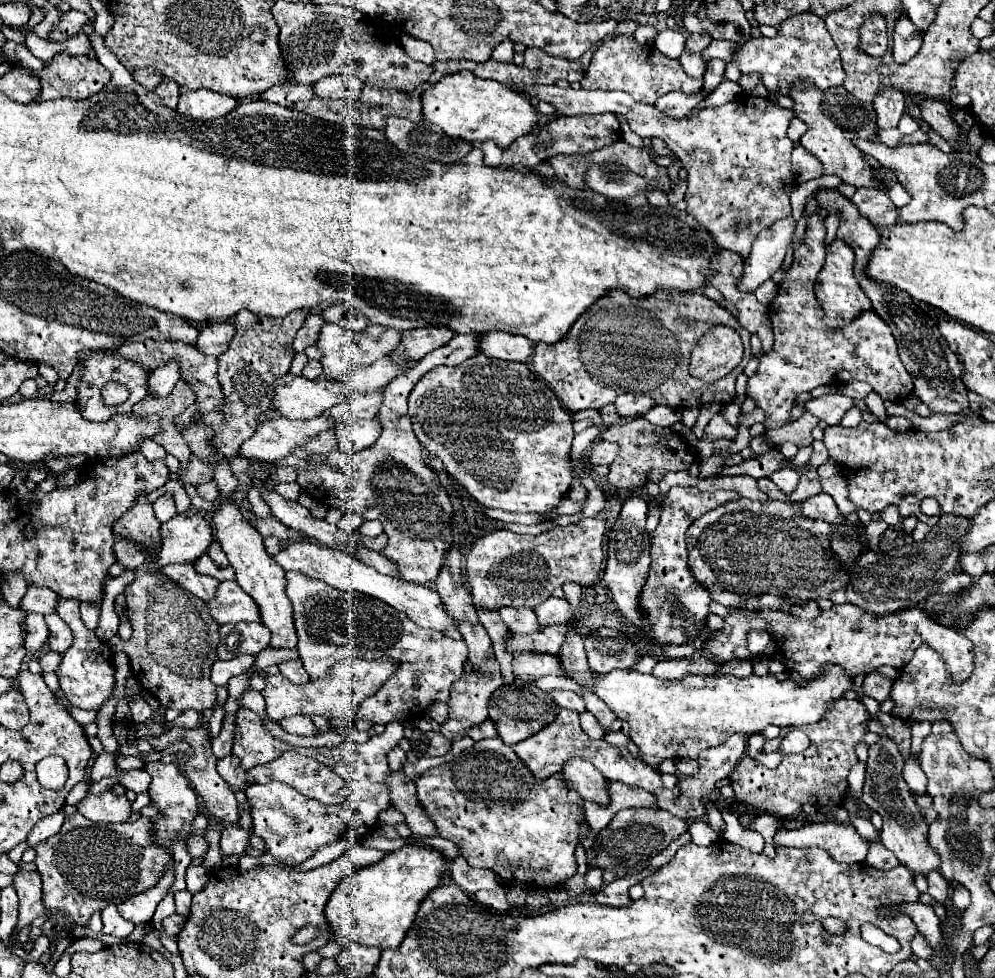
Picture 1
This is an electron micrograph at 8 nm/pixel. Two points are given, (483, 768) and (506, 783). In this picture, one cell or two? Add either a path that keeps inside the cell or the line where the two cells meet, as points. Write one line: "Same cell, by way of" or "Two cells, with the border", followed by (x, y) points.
Same cell, by way of (494, 776)

